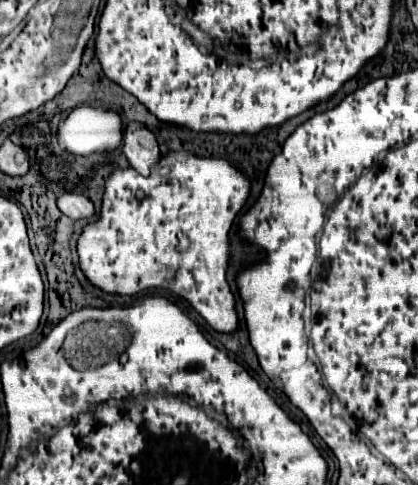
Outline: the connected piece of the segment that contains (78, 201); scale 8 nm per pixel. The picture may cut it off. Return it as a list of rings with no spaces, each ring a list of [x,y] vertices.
[[[64,193],[62,197],[58,197],[58,209],[64,215],[68,215],[72,221],[94,217],[92,201],[84,195],[78,195],[78,193]]]

